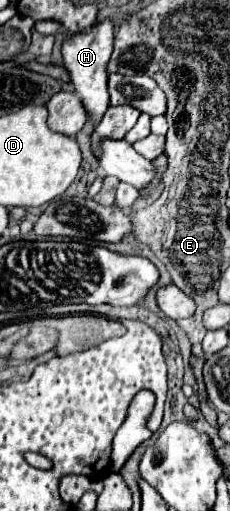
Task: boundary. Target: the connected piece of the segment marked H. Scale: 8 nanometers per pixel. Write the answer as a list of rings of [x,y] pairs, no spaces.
[[[105,20],[99,26],[93,26],[85,32],[79,32],[77,36],[69,38],[63,44],[63,60],[65,60],[65,70],[69,70],[69,78],[71,84],[75,86],[77,96],[81,98],[85,112],[89,116],[89,120],[97,126],[97,122],[101,122],[103,114],[109,108],[109,92],[107,92],[107,64],[111,58],[111,50],[113,50],[113,22]]]

